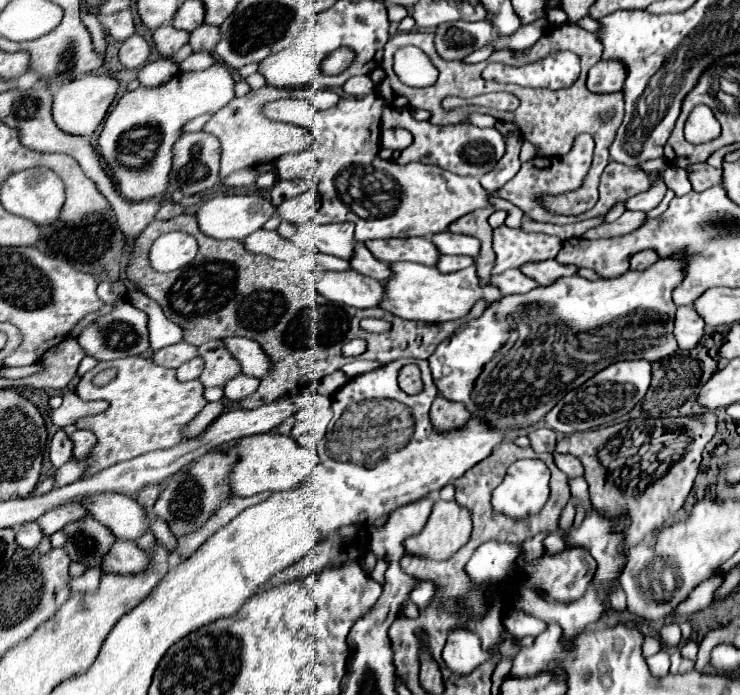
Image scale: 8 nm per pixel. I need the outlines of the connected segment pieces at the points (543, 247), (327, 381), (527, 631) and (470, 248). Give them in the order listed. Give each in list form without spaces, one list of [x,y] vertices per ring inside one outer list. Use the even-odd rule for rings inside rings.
[[[506,224],[494,230],[492,248],[496,252],[496,266],[492,274],[508,268],[520,268],[524,262],[550,260],[562,248],[562,240],[548,234],[526,232],[522,228],[508,228]]]
[[[338,370],[338,372],[334,372],[334,374],[328,374],[328,376],[324,376],[324,378],[316,384],[316,394],[332,396],[334,392],[342,390],[342,388],[348,384],[348,380],[350,380],[350,378],[348,378],[342,370]]]
[[[508,610],[504,616],[504,626],[508,628],[508,632],[512,636],[516,636],[520,640],[524,636],[538,636],[540,632],[544,632],[546,622],[532,618],[522,610]]]
[[[438,232],[432,236],[432,244],[442,254],[468,254],[476,258],[476,252],[480,250],[480,242],[476,238],[464,236],[464,234],[452,234],[452,232]]]

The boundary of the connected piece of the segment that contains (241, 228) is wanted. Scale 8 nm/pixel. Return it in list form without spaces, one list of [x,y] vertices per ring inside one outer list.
[[[232,194],[232,196],[214,196],[206,202],[202,202],[194,216],[198,220],[200,230],[210,238],[216,238],[216,240],[228,240],[228,238],[244,240],[248,234],[260,230],[262,224],[272,216],[272,212],[274,212],[274,206],[268,200],[264,200],[262,196]]]

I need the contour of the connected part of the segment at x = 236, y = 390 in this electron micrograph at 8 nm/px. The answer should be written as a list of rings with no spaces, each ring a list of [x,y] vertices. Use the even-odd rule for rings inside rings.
[[[238,374],[238,376],[234,376],[232,380],[228,380],[228,384],[224,386],[224,392],[226,392],[226,396],[228,396],[228,400],[234,400],[234,402],[238,402],[238,400],[242,400],[244,396],[250,396],[256,388],[258,388],[258,378],[254,378],[254,376],[246,376],[246,374]]]

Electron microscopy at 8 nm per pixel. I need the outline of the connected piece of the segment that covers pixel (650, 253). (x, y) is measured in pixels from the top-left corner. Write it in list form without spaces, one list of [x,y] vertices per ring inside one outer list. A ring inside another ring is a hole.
[[[644,250],[644,252],[638,252],[630,258],[630,268],[632,270],[644,270],[644,268],[652,266],[656,260],[658,260],[658,254],[654,250]]]

